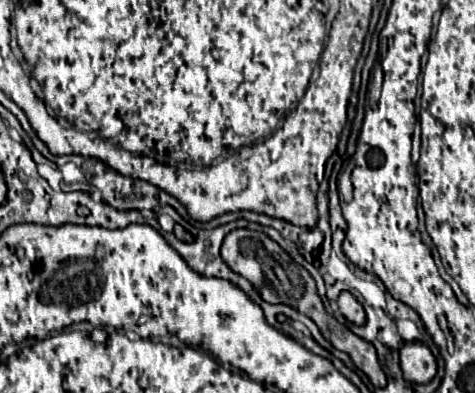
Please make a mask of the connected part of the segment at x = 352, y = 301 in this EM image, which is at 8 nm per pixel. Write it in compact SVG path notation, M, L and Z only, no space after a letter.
M342 292L338 296L338 308L346 316L348 322L354 322L354 324L364 324L366 322L366 314L364 314L362 304L350 292Z

